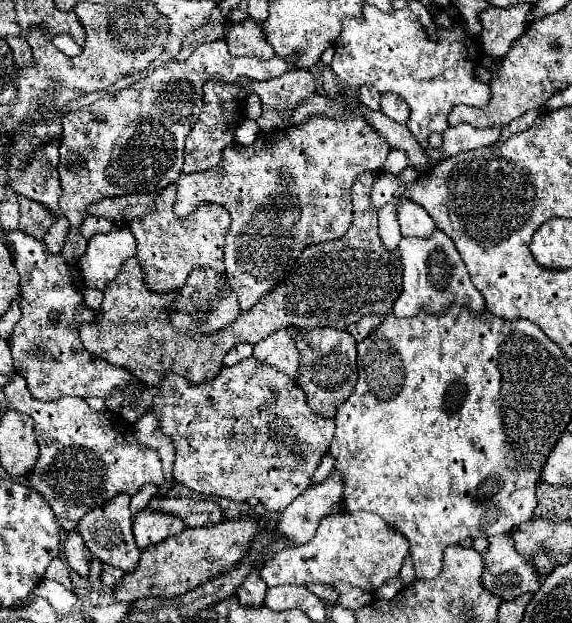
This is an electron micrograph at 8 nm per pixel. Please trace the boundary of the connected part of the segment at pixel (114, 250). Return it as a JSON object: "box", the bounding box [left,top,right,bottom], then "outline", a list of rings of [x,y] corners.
{"box":[77,225,135,289],"outline":[[[115,225],[105,235],[93,235],[87,251],[77,261],[85,287],[103,289],[109,285],[119,275],[119,265],[127,257],[135,257],[135,237],[129,227]]]}

